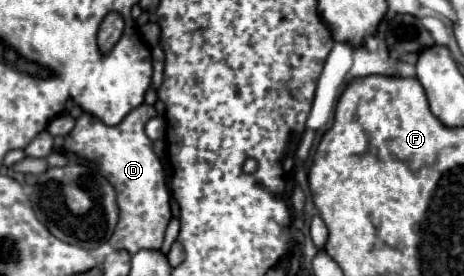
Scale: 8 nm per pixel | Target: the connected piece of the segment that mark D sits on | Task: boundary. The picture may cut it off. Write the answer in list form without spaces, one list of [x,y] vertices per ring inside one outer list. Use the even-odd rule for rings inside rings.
[[[141,103],[119,125],[109,127],[91,113],[83,113],[75,123],[73,133],[69,133],[63,143],[65,151],[93,161],[117,191],[119,223],[109,239],[109,245],[115,251],[125,249],[129,253],[137,253],[139,249],[161,249],[165,229],[171,219],[165,173],[161,161],[153,153],[153,141],[145,135],[145,123],[155,115],[153,105]]]

